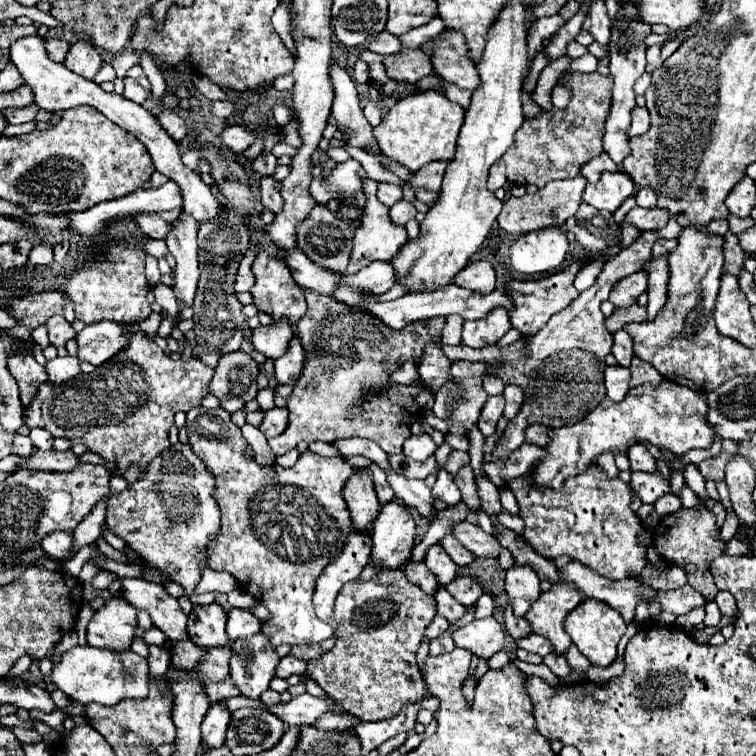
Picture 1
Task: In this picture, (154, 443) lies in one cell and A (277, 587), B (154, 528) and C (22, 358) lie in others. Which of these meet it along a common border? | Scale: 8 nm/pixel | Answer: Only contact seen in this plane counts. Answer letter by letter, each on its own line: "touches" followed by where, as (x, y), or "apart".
A: touches (193, 407)
B: touches (156, 456)
C: touches (31, 401)

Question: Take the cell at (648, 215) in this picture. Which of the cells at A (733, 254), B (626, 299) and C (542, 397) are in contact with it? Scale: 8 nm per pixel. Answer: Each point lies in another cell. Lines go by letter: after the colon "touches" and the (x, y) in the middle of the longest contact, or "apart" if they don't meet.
A: apart
B: apart
C: touches (659, 228)

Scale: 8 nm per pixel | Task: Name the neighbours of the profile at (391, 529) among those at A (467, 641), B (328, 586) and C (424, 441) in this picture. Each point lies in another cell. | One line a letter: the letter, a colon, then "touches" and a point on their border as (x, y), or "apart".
A: apart
B: touches (371, 547)
C: apart

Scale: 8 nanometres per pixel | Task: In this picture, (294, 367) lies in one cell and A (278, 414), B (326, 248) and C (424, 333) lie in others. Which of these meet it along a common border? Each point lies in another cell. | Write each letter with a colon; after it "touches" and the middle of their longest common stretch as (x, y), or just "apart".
A: apart
B: apart
C: touches (304, 355)

